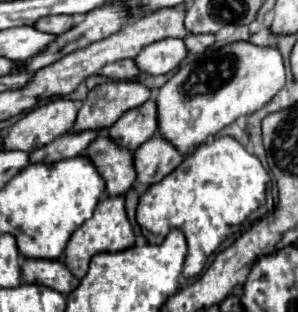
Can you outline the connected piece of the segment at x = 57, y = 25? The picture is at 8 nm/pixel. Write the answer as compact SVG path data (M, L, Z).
M44 16L40 18L34 28L40 30L40 32L46 32L46 34L60 34L60 32L66 32L68 28L72 28L74 24L74 18L72 16Z

